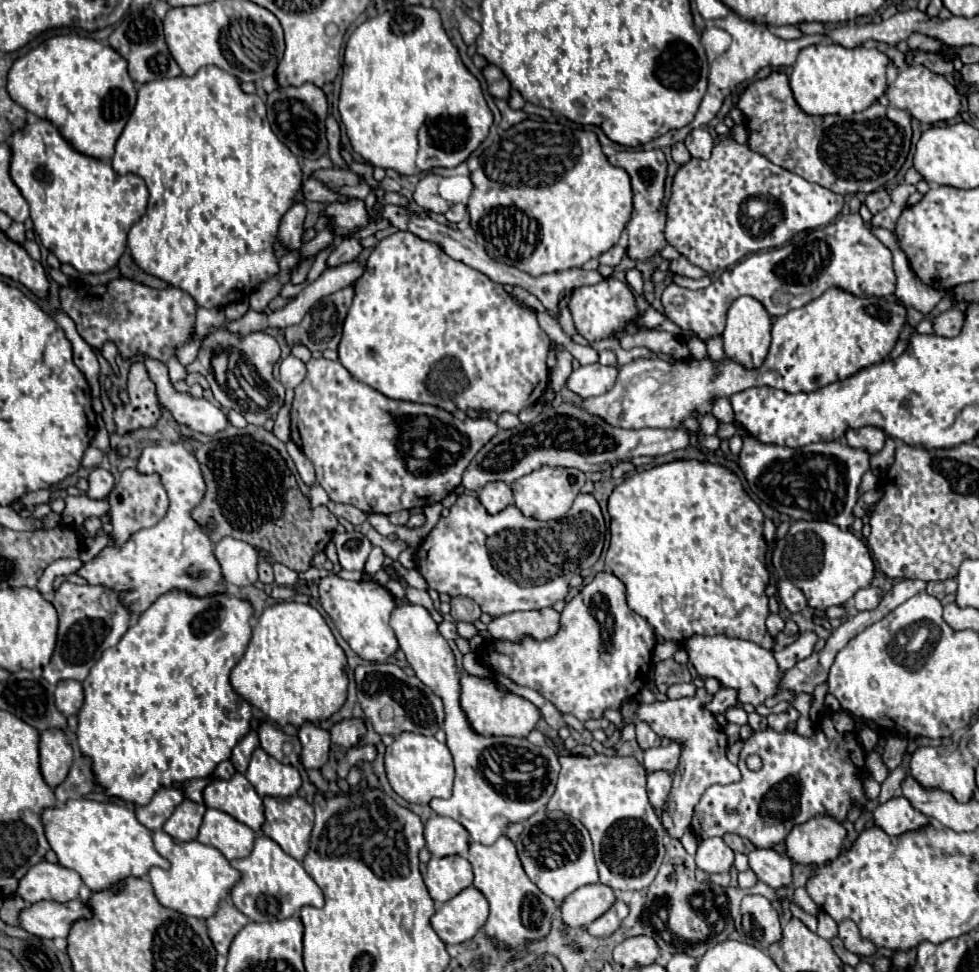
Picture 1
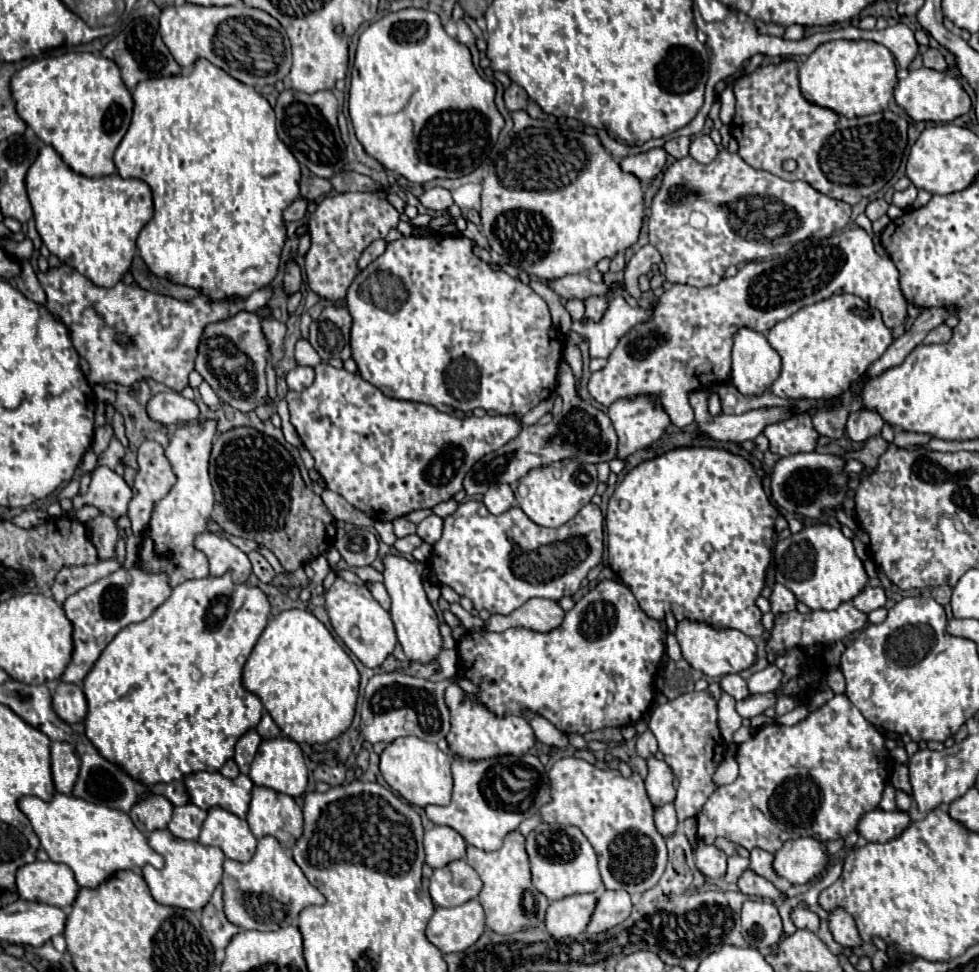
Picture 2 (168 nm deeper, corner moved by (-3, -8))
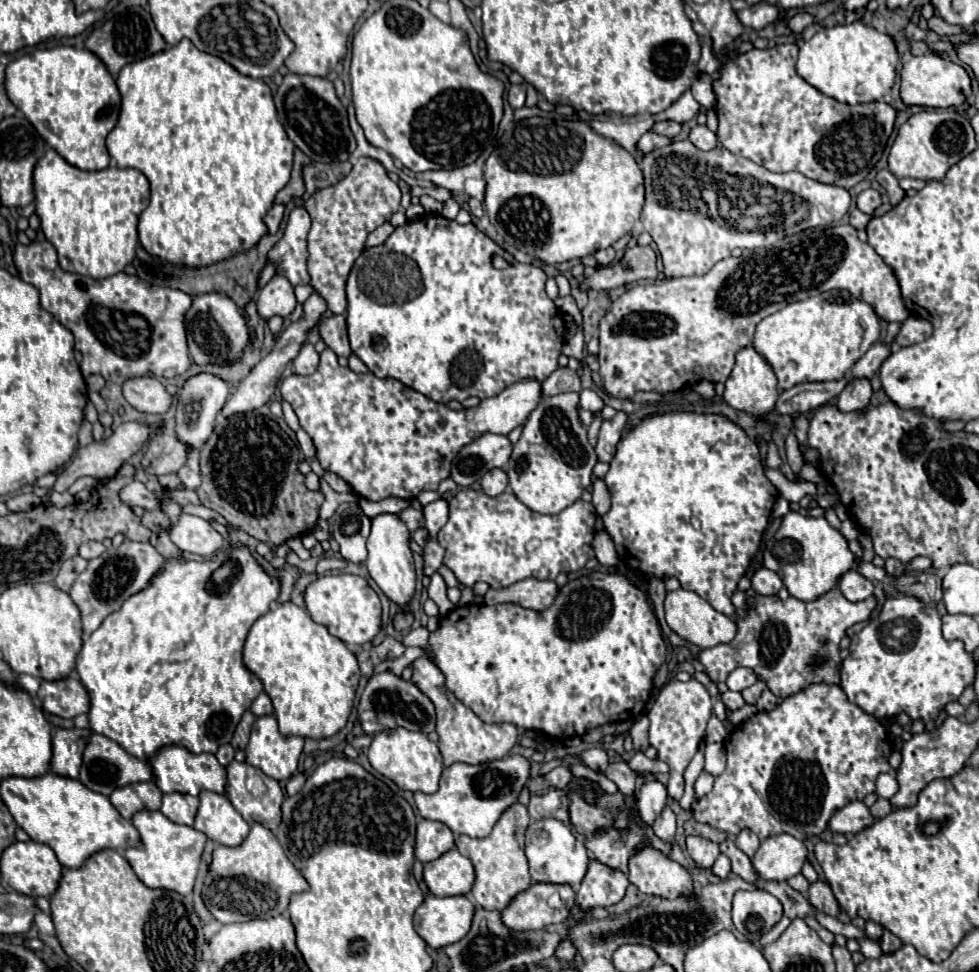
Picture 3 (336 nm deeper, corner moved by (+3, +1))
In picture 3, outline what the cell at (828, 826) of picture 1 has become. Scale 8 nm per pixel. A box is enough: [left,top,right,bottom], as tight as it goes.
[752,833,808,881]

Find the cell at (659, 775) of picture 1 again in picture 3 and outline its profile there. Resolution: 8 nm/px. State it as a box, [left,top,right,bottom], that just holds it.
[652,805,676,841]

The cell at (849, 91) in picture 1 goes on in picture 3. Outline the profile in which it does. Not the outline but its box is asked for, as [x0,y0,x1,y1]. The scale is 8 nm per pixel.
[796,23,898,105]

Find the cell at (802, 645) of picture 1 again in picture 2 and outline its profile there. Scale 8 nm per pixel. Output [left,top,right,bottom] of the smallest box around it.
[748,666,782,694]

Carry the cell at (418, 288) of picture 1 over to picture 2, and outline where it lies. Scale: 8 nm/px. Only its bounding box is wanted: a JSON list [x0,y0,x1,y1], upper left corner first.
[346,234,562,416]

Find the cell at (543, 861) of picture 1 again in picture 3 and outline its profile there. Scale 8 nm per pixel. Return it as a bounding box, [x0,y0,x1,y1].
[526,819,588,887]

